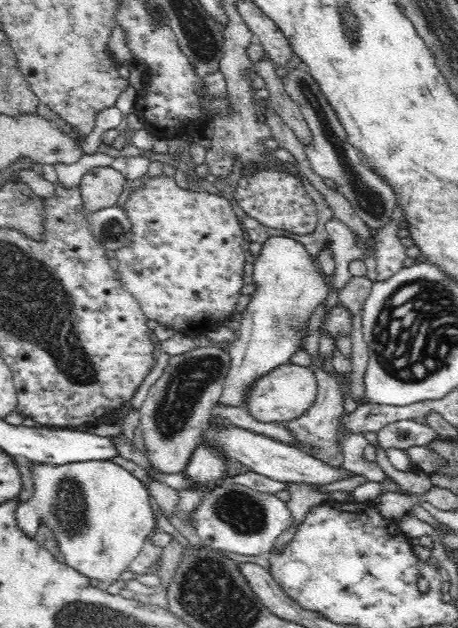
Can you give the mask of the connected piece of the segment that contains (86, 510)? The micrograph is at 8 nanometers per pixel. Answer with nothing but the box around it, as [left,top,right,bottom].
[17,460,156,591]

